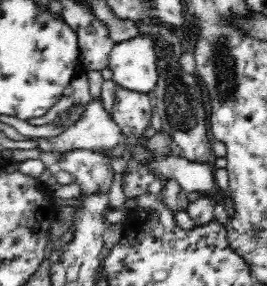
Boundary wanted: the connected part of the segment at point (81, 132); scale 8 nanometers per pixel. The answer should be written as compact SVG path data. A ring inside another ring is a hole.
M91 100L87 105L85 117L83 117L75 127L71 127L71 129L67 129L67 131L63 131L55 137L35 139L33 143L41 155L49 155L49 153L68 153L75 149L85 149L97 153L109 161L115 161L113 151L119 147L119 144L121 144L126 137L123 128L114 121L111 114L106 111L104 105L97 100Z

